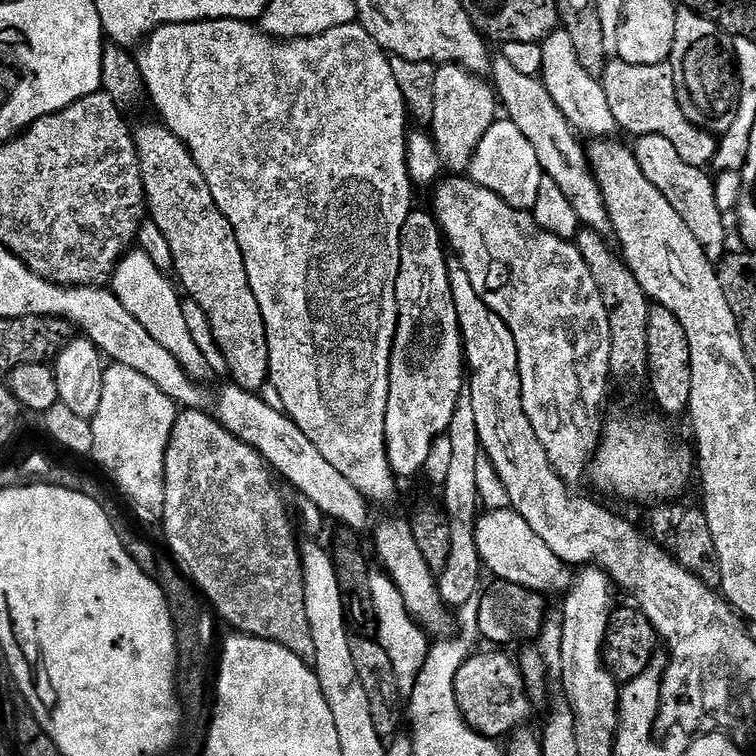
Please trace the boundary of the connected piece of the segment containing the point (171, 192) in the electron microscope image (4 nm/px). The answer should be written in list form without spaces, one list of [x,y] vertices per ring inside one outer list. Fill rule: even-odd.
[[[162,122],[155,123],[144,124],[134,132],[147,215],[170,242],[179,287],[208,315],[210,330],[224,355],[226,372],[232,375],[231,383],[259,393],[269,383],[268,339],[258,298],[254,298],[246,278],[238,238],[222,210],[218,210],[214,194],[210,194],[210,186],[206,186],[206,178],[202,178],[202,170],[198,170],[188,147]]]

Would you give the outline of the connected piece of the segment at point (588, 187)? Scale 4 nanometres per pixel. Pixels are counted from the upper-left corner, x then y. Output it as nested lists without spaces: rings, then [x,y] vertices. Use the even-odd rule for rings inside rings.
[[[498,54],[490,62],[490,80],[503,111],[504,108],[508,111],[505,112],[507,119],[512,120],[514,126],[522,130],[522,134],[526,134],[530,146],[534,146],[534,154],[538,154],[538,162],[545,177],[553,180],[562,190],[562,194],[566,194],[566,199],[570,206],[574,206],[574,214],[578,214],[581,225],[593,232],[611,233],[610,214],[606,214],[606,202],[592,173],[585,145],[562,114],[562,110],[558,110],[554,98],[550,98],[543,79],[518,74],[518,70],[514,70],[510,62],[506,62],[504,55]]]

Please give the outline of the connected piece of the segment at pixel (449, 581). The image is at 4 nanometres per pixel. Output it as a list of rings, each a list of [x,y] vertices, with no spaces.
[[[463,394],[458,398],[458,406],[454,410],[454,418],[450,418],[450,426],[446,434],[450,438],[450,470],[446,474],[442,492],[444,492],[445,508],[443,511],[450,521],[450,556],[446,558],[446,566],[438,574],[438,583],[440,596],[444,599],[445,605],[449,609],[460,610],[471,605],[468,603],[472,599],[473,601],[477,599],[481,591],[480,572],[482,573],[474,535],[474,521],[478,516],[476,508],[481,507],[478,494],[478,470],[482,463],[482,449],[471,396]]]

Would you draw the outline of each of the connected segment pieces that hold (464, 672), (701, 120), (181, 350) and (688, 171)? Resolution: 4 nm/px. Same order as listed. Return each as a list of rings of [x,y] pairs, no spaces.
[[[492,650],[469,656],[458,674],[454,674],[454,698],[458,698],[458,710],[462,718],[478,734],[489,738],[507,737],[517,728],[527,725],[534,701],[528,695],[528,687],[520,673],[520,665],[507,656],[507,651]]]
[[[683,6],[677,7],[670,63],[682,114],[707,132],[728,132],[730,126],[734,126],[736,108],[740,104],[740,73],[736,67],[733,37],[705,16]]]
[[[139,250],[129,251],[120,257],[116,271],[110,277],[110,291],[142,322],[142,326],[149,332],[154,342],[159,342],[165,350],[170,350],[178,362],[182,362],[182,370],[194,380],[207,381],[207,376],[214,372],[212,363],[198,350],[198,342],[190,338],[190,329],[186,327],[186,318],[182,315],[182,296],[177,285],[169,277],[150,262],[148,255]]]
[[[658,134],[639,137],[635,141],[634,151],[638,158],[638,166],[642,166],[642,174],[658,188],[662,190],[666,202],[678,210],[682,222],[690,226],[690,234],[698,238],[698,246],[714,262],[724,259],[729,251],[728,228],[724,225],[724,212],[720,209],[720,200],[716,197],[716,188],[712,185],[712,180],[707,175],[705,169],[698,166],[690,166],[690,162],[682,162],[674,142],[667,138],[662,138]]]

